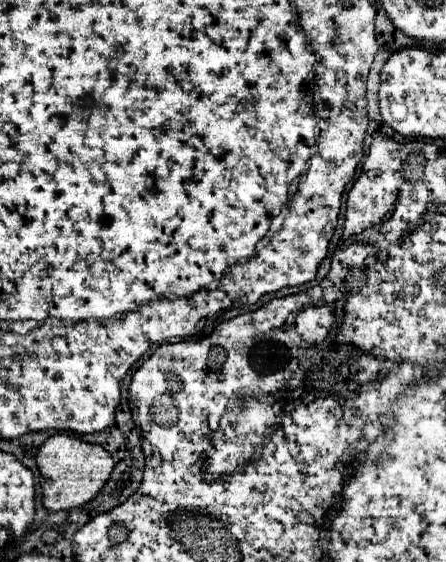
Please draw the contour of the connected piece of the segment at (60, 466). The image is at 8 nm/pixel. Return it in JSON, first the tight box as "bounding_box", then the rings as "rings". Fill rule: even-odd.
{"bounding_box":[36,435,114,511],"rings":[[[54,435],[46,439],[38,449],[36,463],[42,475],[40,483],[44,489],[44,507],[50,511],[84,507],[102,491],[114,469],[114,461],[104,447],[80,441],[70,435]]]}

